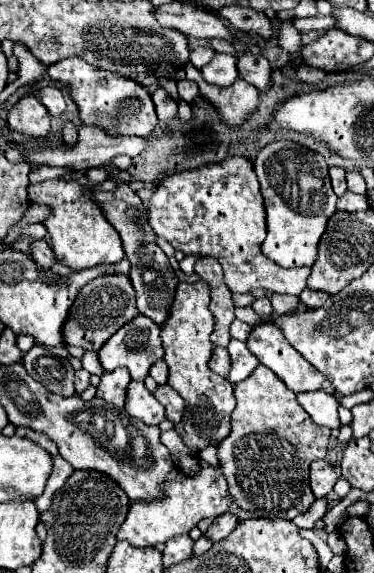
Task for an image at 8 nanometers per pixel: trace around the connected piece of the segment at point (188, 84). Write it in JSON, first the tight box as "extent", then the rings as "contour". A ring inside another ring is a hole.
{"extent":[177,79,199,103],"contour":[[[181,79],[177,83],[177,89],[179,89],[179,97],[187,103],[191,103],[199,95],[199,87],[193,81],[187,81],[187,79]]]}

